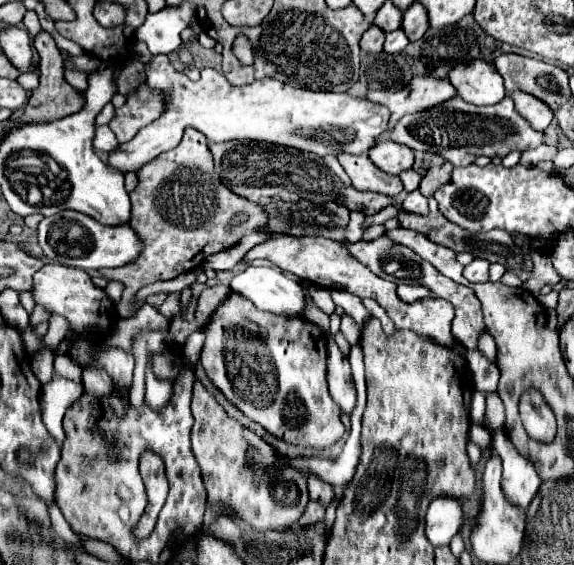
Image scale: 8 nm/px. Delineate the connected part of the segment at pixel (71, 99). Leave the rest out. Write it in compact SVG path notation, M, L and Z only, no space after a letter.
M42 31L34 39L34 47L40 55L40 63L38 63L40 85L32 91L32 95L24 107L24 113L16 119L16 123L20 123L20 125L24 125L24 123L48 123L48 121L56 121L56 119L62 119L66 115L78 113L85 104L84 101L80 101L82 93L64 81L64 59L62 59L60 49L56 47L54 39L46 31Z

